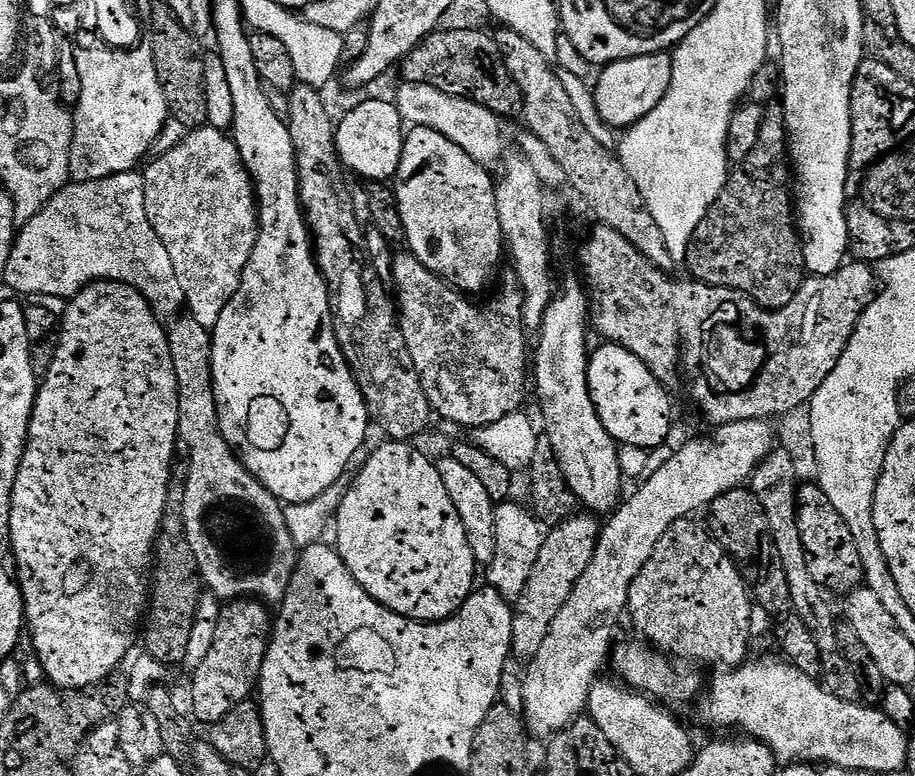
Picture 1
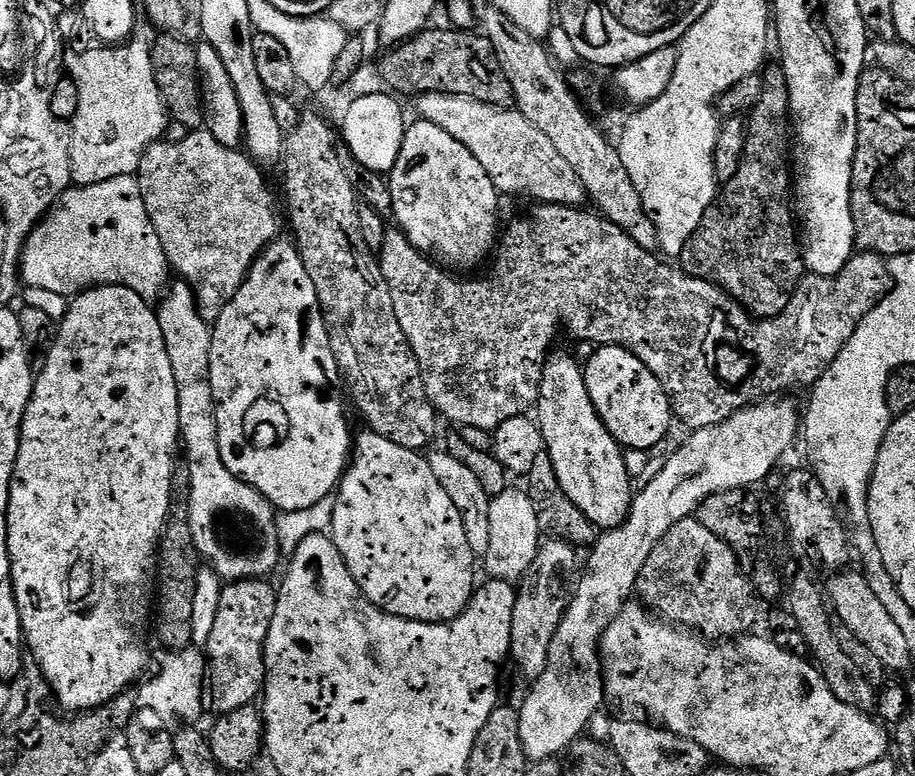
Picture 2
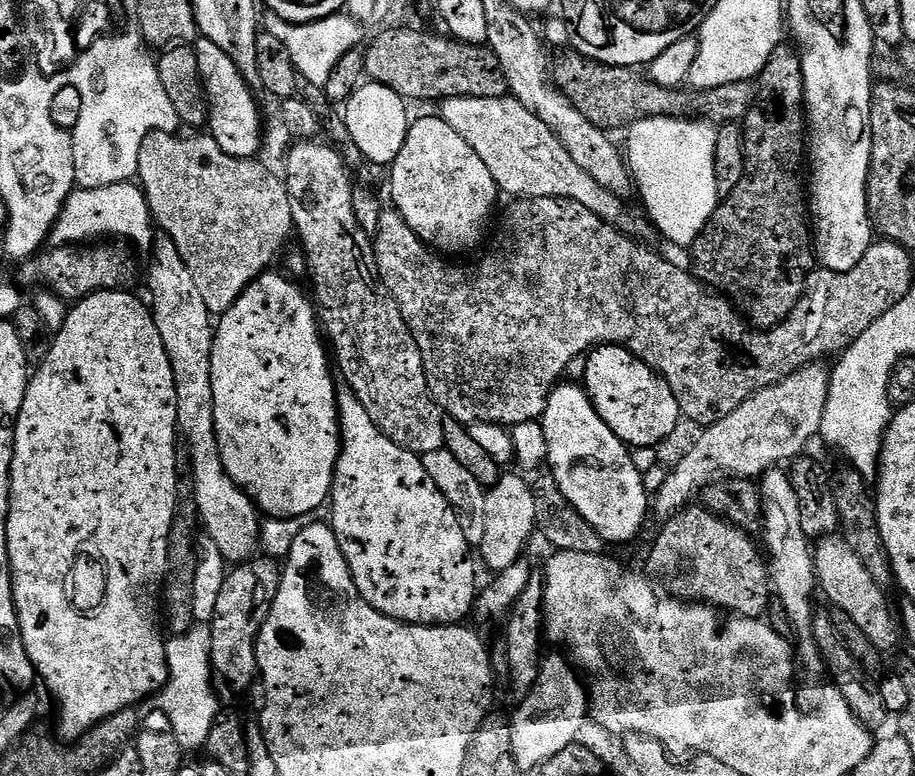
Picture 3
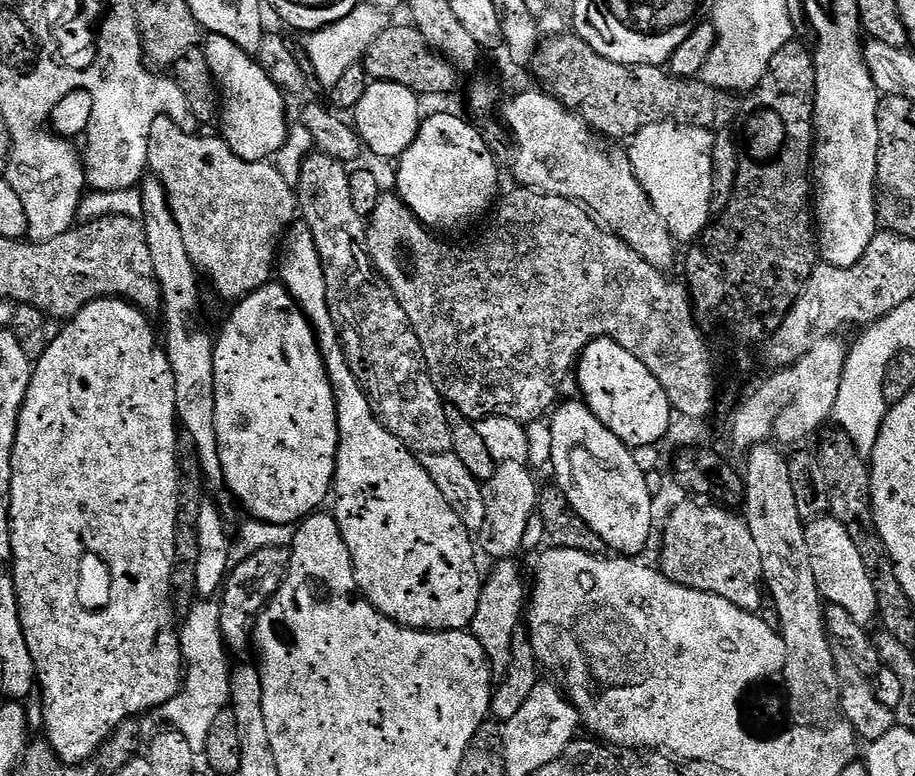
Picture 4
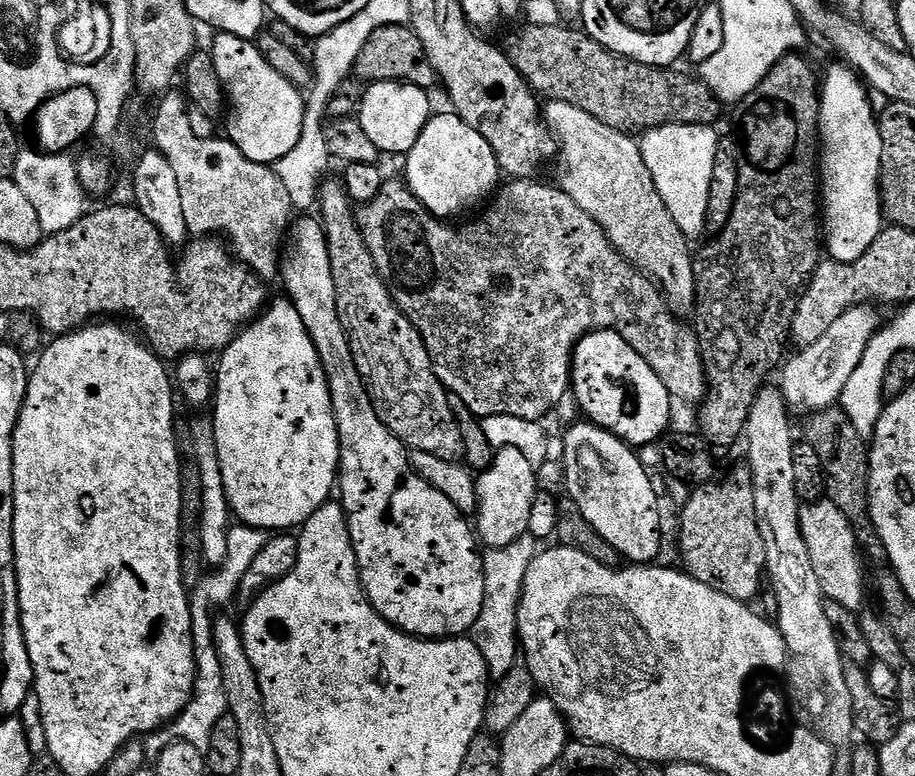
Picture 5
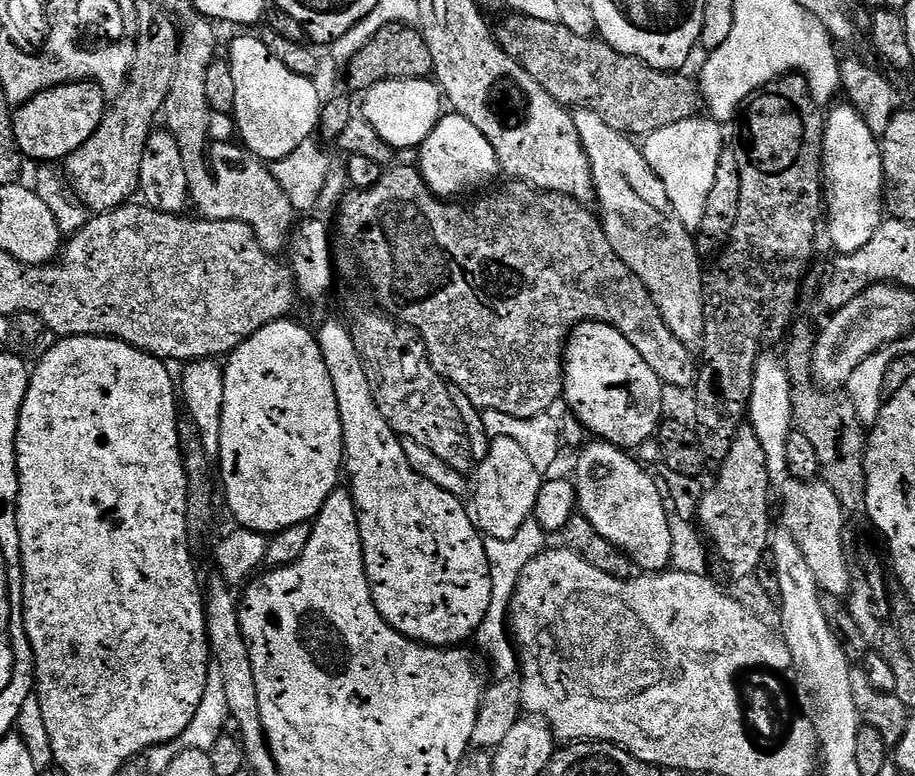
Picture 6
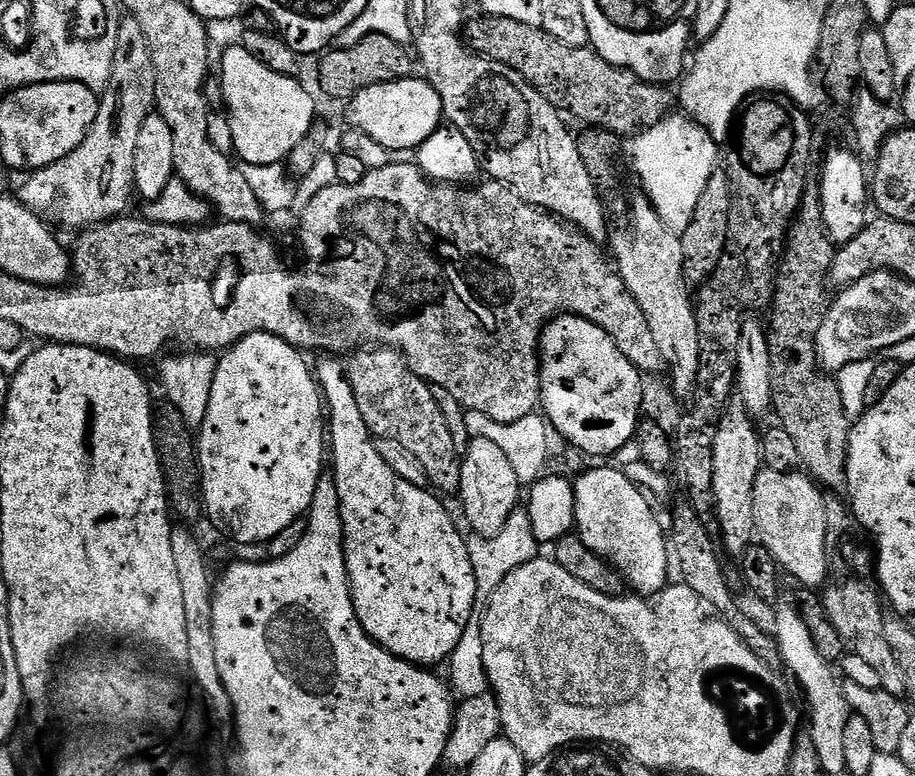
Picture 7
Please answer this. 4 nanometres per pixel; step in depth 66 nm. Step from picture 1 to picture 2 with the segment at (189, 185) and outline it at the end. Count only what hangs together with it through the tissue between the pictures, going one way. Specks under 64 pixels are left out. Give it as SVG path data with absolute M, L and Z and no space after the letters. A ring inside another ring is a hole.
M192 130L185 136L185 140L165 139L149 146L140 163L138 179L146 214L150 214L150 222L154 222L158 238L162 238L171 271L191 286L202 318L214 322L238 294L252 263L277 239L280 216L276 213L276 196L260 173L261 165L247 151L222 146L206 130Z

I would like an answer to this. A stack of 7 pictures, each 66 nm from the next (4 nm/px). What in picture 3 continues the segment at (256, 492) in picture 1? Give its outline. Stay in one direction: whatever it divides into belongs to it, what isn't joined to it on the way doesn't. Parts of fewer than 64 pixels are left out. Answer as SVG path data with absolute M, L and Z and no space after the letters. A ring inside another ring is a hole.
M163 234L155 237L150 249L152 266L148 274L148 292L152 295L150 307L152 317L158 326L158 334L162 334L162 346L166 346L166 354L170 358L170 366L174 370L174 386L178 394L178 418L176 427L179 435L188 443L188 452L192 455L192 477L190 483L196 496L196 510L199 523L208 531L212 544L229 560L229 565L237 566L250 561L260 548L260 525L262 513L254 501L238 487L226 474L220 457L220 447L214 426L214 386L210 382L210 354L214 335L214 317L206 310L206 298L202 298L190 270L186 270L186 262L182 262L182 254L178 254L178 246L170 237Z

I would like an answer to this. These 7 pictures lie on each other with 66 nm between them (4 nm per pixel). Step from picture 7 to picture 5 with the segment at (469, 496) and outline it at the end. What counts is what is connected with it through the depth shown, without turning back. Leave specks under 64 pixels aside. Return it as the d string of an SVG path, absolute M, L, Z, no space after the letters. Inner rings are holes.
M507 449L506 454L496 460L496 465L485 467L483 471L476 476L476 510L474 513L474 531L478 537L479 543L485 549L501 548L510 546L510 542L517 540L519 536L528 532L528 523L530 522L531 507L534 506L538 487L536 487L537 469L523 457L516 449Z

